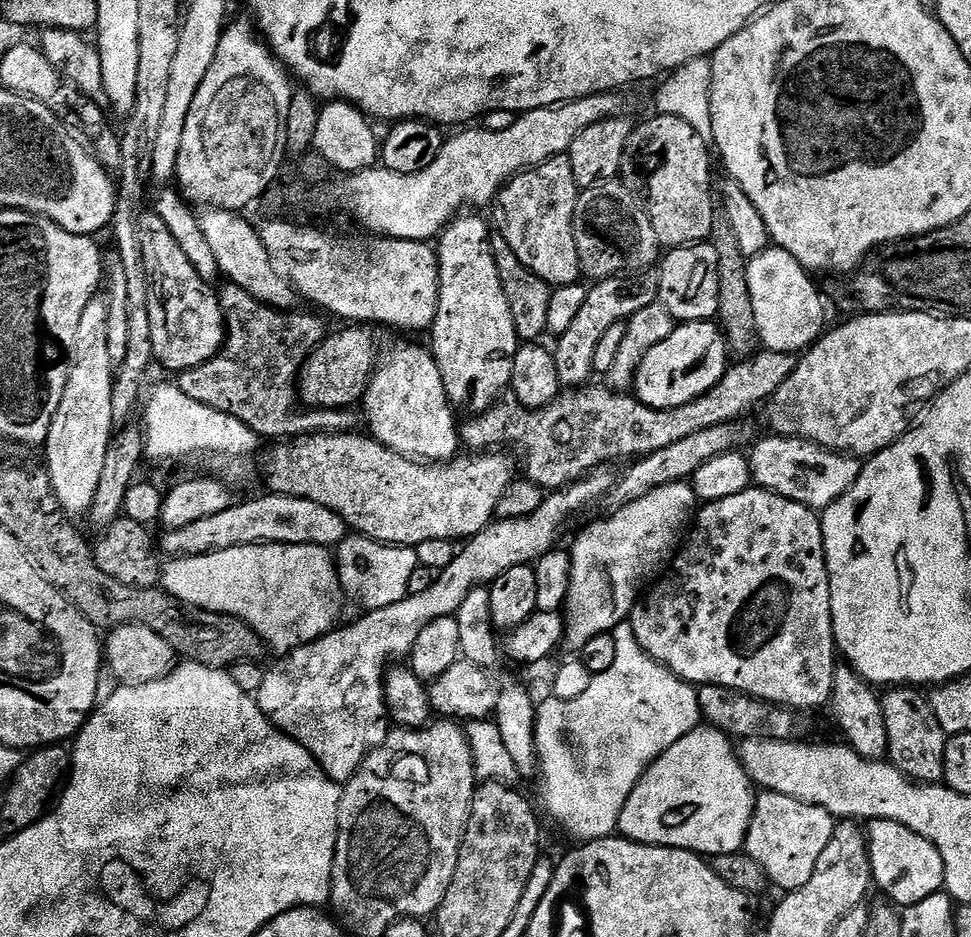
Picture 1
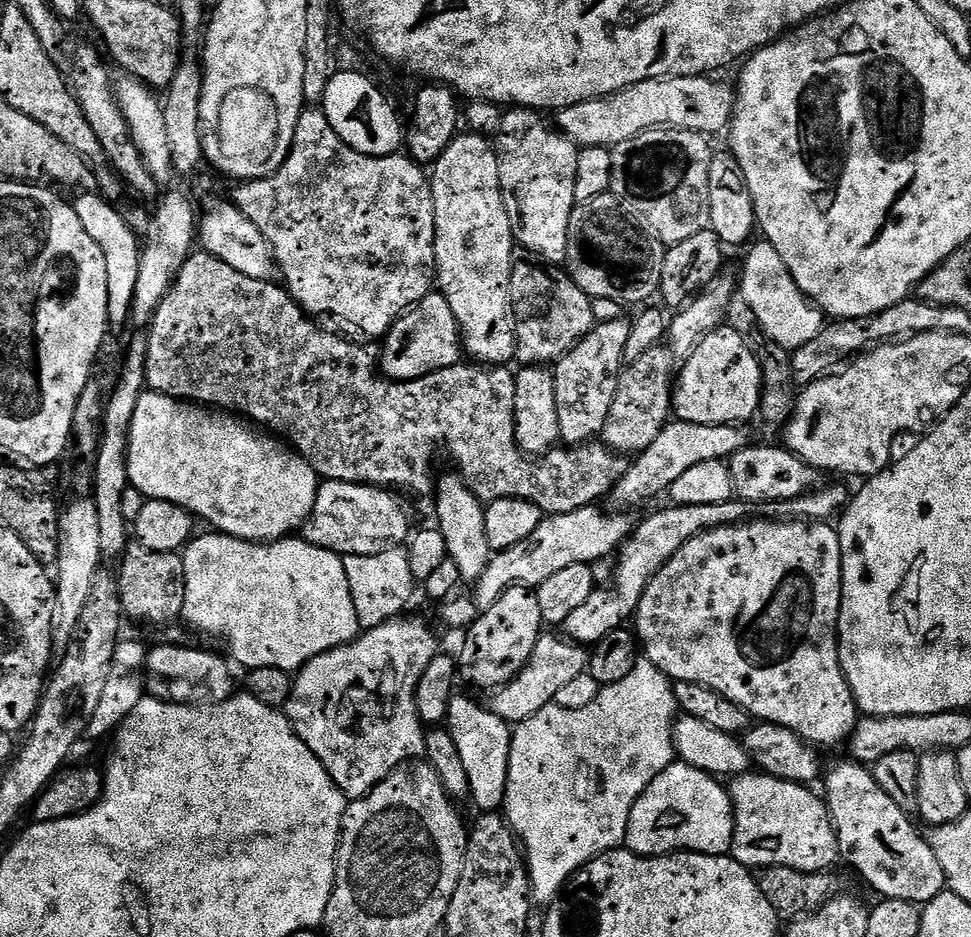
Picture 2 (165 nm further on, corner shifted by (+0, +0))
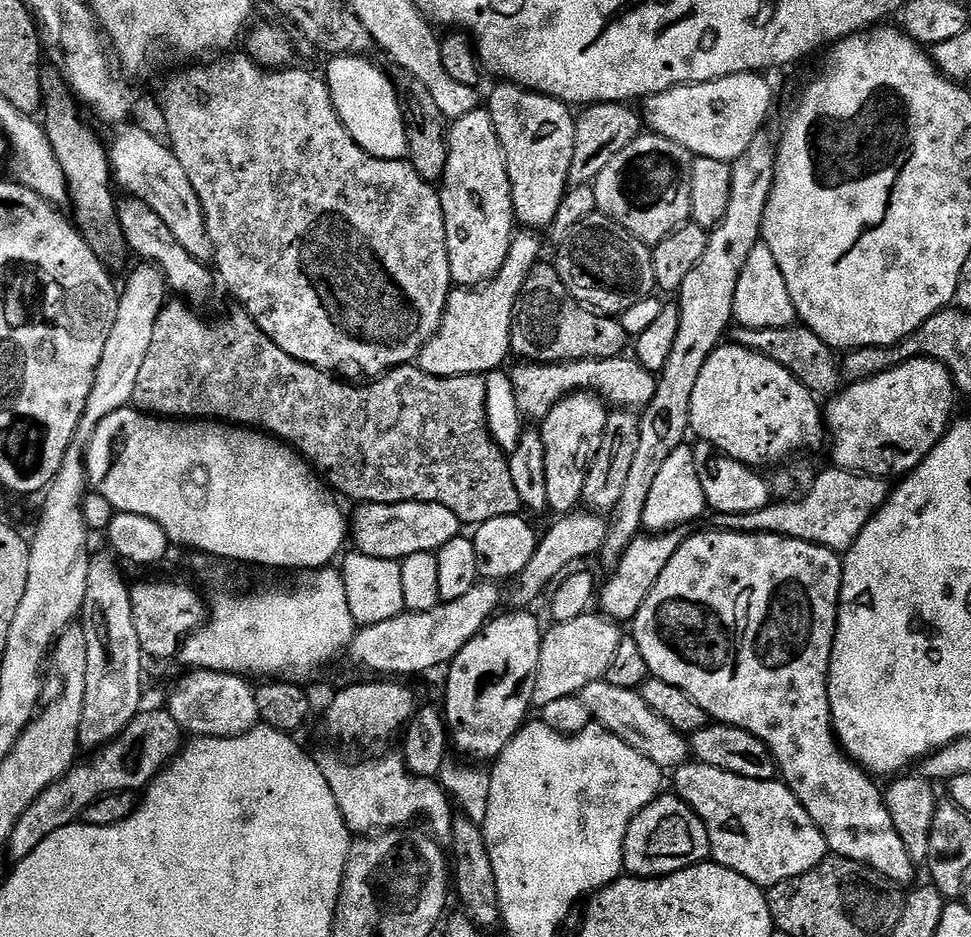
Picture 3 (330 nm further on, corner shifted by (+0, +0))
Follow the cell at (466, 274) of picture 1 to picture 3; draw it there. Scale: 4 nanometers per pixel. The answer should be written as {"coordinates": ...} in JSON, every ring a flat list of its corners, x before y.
{"coordinates":[[478,107,462,118,451,121,448,130,446,170,439,194,442,214,446,222,446,250,450,258,453,285,476,288,496,279,496,275,502,270,502,262,506,262,506,254,510,254,514,235,514,217,510,178,506,174,506,158,502,154,502,146,498,142,498,134,494,130,494,122,487,107]]}

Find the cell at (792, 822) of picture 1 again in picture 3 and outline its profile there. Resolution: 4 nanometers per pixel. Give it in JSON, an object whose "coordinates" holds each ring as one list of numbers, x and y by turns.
{"coordinates":[[695,762,683,764,675,769,674,776,676,776,675,795,685,800,706,826,711,859,742,874,742,878,750,878,750,882,759,884,761,888,767,890,778,882,798,878,798,874,814,870,814,866,818,866,829,855,826,838,820,833,810,814,806,814,802,802,798,802,798,798,794,798,792,791,779,779,742,778,738,774,714,770,714,766]]}

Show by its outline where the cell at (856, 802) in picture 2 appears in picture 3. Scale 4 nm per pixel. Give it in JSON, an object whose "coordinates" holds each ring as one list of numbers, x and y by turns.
{"coordinates":[[711,531,700,532,697,536,689,535,682,542,682,546,678,546,674,558,666,562,666,570,658,574,658,582,654,582,654,590,646,594,646,602,642,602,642,610,638,610,636,619,631,625,631,635,636,637,638,650,642,650,642,658,646,658,649,673,657,680,670,682,670,686,678,686,678,690,686,690,686,694,690,694,690,698,694,698,694,702,698,702,698,706,702,706,702,710,706,710,708,717,715,723,733,724,754,734,754,738,766,742,770,754,774,754,776,759,779,779,792,791,794,798,802,802,806,814,810,814,810,818,826,838,829,853,845,856,848,860,856,860,859,864,870,866,879,876,885,876,887,880,893,880,895,884,911,885,912,875,918,872,918,868,912,863,910,854,906,854,906,846,902,838,898,838,898,830,894,830,890,810,886,810,884,805,883,791,879,787,876,789,877,781,869,773,858,770,858,765,841,748,836,732,832,729,828,697,828,667,836,637,836,616,840,613,840,587,844,577,841,557,828,548,785,536,757,532]]}

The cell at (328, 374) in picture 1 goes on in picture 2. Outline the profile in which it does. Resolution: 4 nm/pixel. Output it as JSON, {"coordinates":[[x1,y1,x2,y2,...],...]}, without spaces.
{"coordinates":[[439,290,429,292,422,302,399,316,383,337,384,353,378,356,378,368,389,380,417,380,431,372,449,368,462,360,460,327,450,310,450,302]]}

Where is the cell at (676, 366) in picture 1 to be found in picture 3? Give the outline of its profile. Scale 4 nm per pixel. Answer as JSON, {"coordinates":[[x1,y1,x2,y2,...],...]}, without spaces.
{"coordinates":[[731,342,716,348,706,358,698,382,694,382,694,394,690,398,690,428,700,435,706,444,713,444,719,452,748,465,763,469,763,464,776,466,787,461,799,448,816,448,826,440,826,420,822,415,822,404,817,393,812,392,790,370,778,366,770,358]]}

